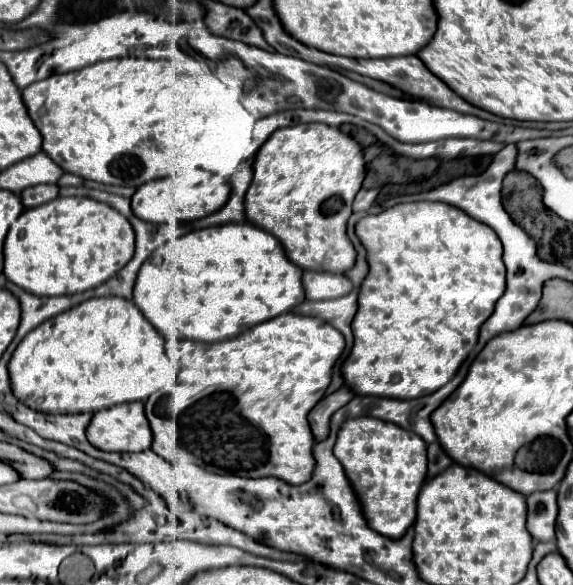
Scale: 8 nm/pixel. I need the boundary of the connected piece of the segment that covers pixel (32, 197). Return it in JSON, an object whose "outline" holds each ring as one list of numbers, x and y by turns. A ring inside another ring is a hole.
{"outline":[[39,184,39,186,31,186,27,190,21,192,21,200,25,208,35,208,39,204,45,204,49,200,53,200,59,194,59,186,57,184]]}

